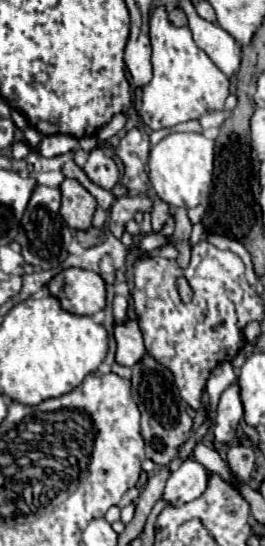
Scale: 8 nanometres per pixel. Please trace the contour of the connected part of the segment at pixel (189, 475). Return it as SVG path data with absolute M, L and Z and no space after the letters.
M187 459L167 479L163 497L169 505L183 505L199 499L207 487L209 487L209 471L195 459Z

